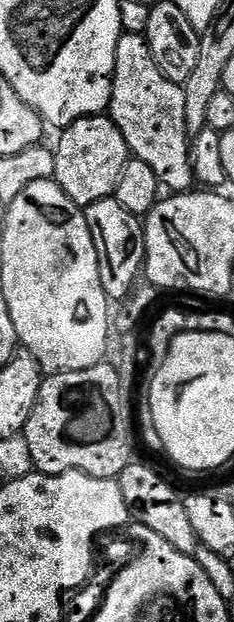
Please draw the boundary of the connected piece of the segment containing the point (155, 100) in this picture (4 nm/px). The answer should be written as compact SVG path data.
M124 33L117 41L109 118L115 122L117 129L121 129L128 152L134 158L145 161L145 165L157 173L160 184L171 193L190 191L195 183L186 112L182 86L169 81L169 77L161 73L157 61L153 61L146 38Z

